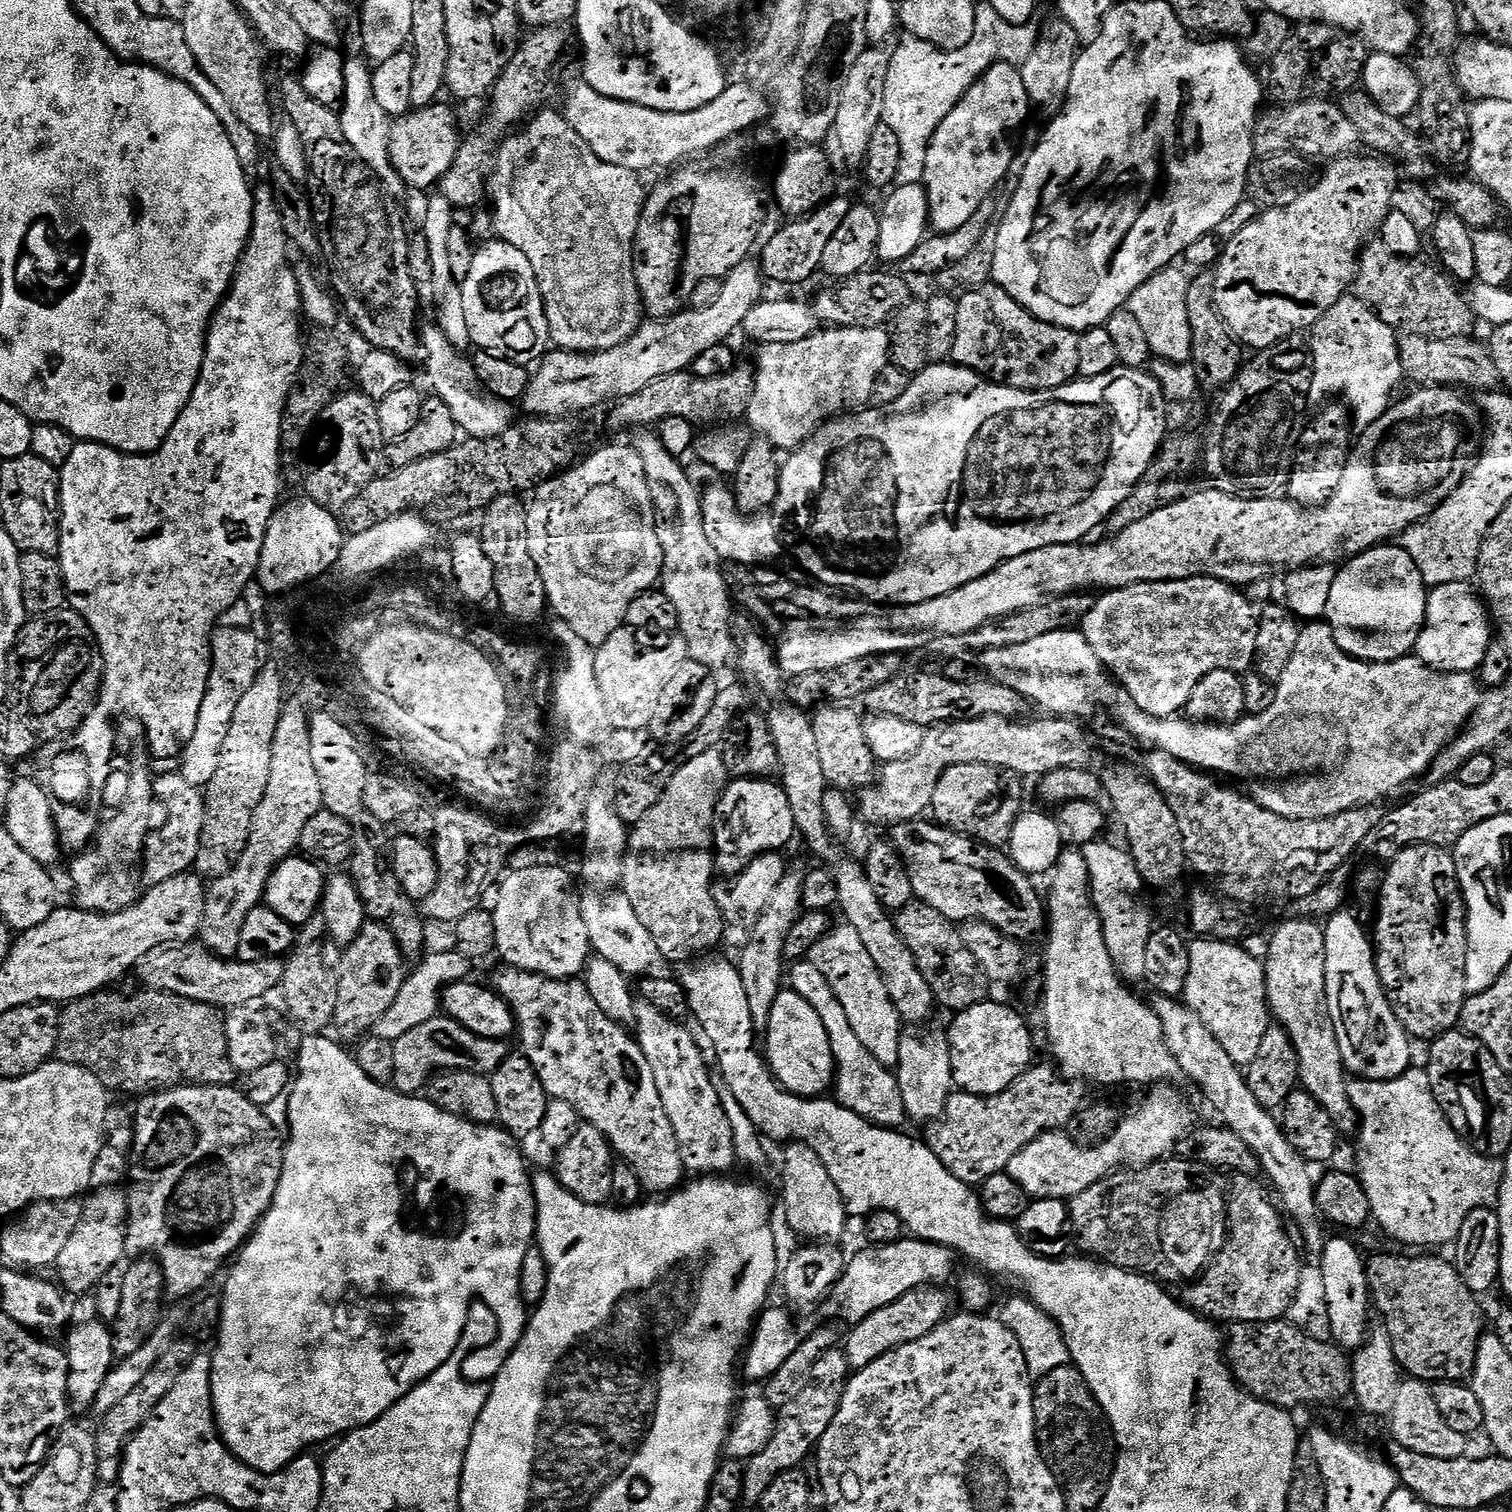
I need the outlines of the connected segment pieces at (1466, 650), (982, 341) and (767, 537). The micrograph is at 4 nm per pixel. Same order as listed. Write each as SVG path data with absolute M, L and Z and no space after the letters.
M1447 584L1431 589L1428 594L1428 605L1424 615L1424 626L1416 636L1415 655L1420 661L1435 672L1470 672L1479 669L1482 658L1488 656L1489 648L1494 644L1494 628L1490 623L1490 612L1485 601L1475 591L1467 592L1467 587L1458 584Z
M994 282L983 284L981 288L963 293L957 299L956 309L958 327L954 333L951 363L968 368L994 384L1005 384L1007 388L1017 388L1023 392L1045 392L1063 384L1071 384L1077 379L1079 335L1069 328L1047 324L1045 320L1030 314L1005 288L1000 288Z
M708 486L703 489L700 505L706 534L721 561L733 560L736 564L748 564L747 566L768 566L776 562L786 552L779 523L771 515L749 514L742 510L731 487L716 487Z

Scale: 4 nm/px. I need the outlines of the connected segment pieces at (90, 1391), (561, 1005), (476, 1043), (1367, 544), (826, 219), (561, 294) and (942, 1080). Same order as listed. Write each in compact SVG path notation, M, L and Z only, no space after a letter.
M84 1298L71 1309L71 1327L67 1329L68 1344L68 1398L73 1413L84 1412L95 1405L98 1392L106 1383L110 1370L117 1363L118 1357L112 1341L113 1329L105 1324L96 1313L96 1301Z
M504 971L508 972L497 974L494 991L512 1008L520 1044L524 1047L521 1048L522 1055L532 1063L544 1091L551 1099L572 1106L583 1123L593 1124L602 1130L612 1145L613 1153L636 1175L636 1181L645 1193L675 1193L685 1183L686 1177L682 1150L678 1146L674 1126L670 1126L670 1118L666 1118L662 1094L658 1094L658 1085L654 1082L654 1070L650 1070L650 1062L646 1062L646 1054L642 1054L639 1039L633 1033L631 1036L627 1027L615 1024L602 1014L602 1010L598 1010L598 1002L590 998L584 983L553 982L531 972Z
M452 1026L449 1032L436 1032L433 1036L424 1035L405 1038L395 1045L392 1084L395 1091L401 1092L403 1096L416 1096L423 1093L420 1091L424 1087L427 1089L430 1081L437 1074L472 1072L478 1076L491 1077L493 1073L499 1071L500 1065L510 1055L507 1043L487 1040L459 1026Z
M1420 386L1412 391L1416 392L1410 393L1405 400L1397 399L1395 403L1384 411L1382 418L1378 418L1378 422L1374 422L1374 426L1365 428L1359 433L1352 451L1348 454L1348 465L1342 474L1342 482L1338 482L1338 490L1328 501L1326 501L1325 504L1320 504L1317 508L1306 508L1302 504L1297 504L1296 501L1291 498L1245 498L1240 494L1233 494L1231 492L1225 492L1215 486L1208 486L1208 489L1206 489L1205 492L1193 491L1191 494L1181 498L1178 502L1174 502L1162 510L1154 510L1154 514L1146 514L1146 518L1134 522L1126 530L1115 533L1115 535L1111 537L1113 540L1104 540L1101 544L1088 544L1092 542L1055 544L1054 546L1046 546L1042 550L1030 550L1030 554L1022 554L1018 558L1010 558L1005 564L999 564L990 574L986 574L982 578L978 578L974 582L970 582L966 586L962 586L950 594L939 596L933 600L927 600L921 604L905 604L903 606L891 608L888 606L881 606L875 602L857 602L852 598L844 598L848 600L839 600L839 598L836 597L839 595L829 594L827 591L821 590L819 587L816 587L817 589L803 588L800 584L792 585L787 584L787 582L781 582L774 586L762 586L761 584L751 586L752 588L748 588L744 592L744 604L748 607L748 612L754 619L761 620L761 622L756 622L759 622L762 625L763 631L774 641L776 660L780 664L780 668L784 671L785 677L799 678L808 674L814 674L816 671L838 670L847 664L853 664L859 660L868 660L871 656L909 654L908 652L914 651L915 648L924 648L927 644L928 647L935 645L937 640L944 640L947 636L970 634L982 626L986 626L993 622L999 622L1007 617L1013 616L1016 612L1025 612L1029 608L1039 608L1042 604L1053 598L1069 594L1080 594L1085 590L1092 590L1088 588L1111 590L1113 588L1125 588L1131 584L1153 584L1159 580L1186 580L1191 576L1212 576L1215 580L1224 580L1226 583L1233 586L1245 586L1244 584L1252 584L1255 580L1260 580L1263 576L1270 575L1275 568L1299 570L1301 568L1309 567L1309 565L1336 566L1341 562L1351 560L1353 556L1360 556L1364 552L1369 552L1372 548L1379 548L1387 545L1389 542L1395 541L1406 531L1406 529L1412 528L1415 524L1422 523L1422 521L1430 514L1434 514L1434 510L1438 510L1438 506L1442 502L1446 502L1446 498L1450 498L1450 494L1454 489L1464 481L1464 477L1467 476L1470 471L1470 465L1475 461L1482 447L1482 437L1486 432L1486 421L1479 407L1477 407L1473 401L1471 404L1471 402L1464 397L1467 395L1465 395L1463 391L1457 390L1452 386Z
M839 194L833 195L824 201L820 207L815 208L811 214L793 219L788 222L785 228L780 228L768 241L763 241L758 252L758 263L760 271L769 281L776 284L804 284L815 272L821 271L822 253L830 243L830 238L838 231L838 226L842 226L842 221L846 219L846 214L850 214L853 201L847 200Z
M559 111L534 116L512 134L517 136L509 135L495 153L487 187L494 232L496 228L499 239L530 258L540 280L549 341L566 352L605 352L626 344L646 320L634 262L634 238L644 209L646 184L644 188L641 177L632 170L598 158Z
M947 1031L932 1032L925 1040L905 1035L900 1041L895 1073L902 1090L902 1102L906 1106L908 1120L916 1124L930 1123L929 1125L939 1121L948 1111L948 1101L954 1095Z

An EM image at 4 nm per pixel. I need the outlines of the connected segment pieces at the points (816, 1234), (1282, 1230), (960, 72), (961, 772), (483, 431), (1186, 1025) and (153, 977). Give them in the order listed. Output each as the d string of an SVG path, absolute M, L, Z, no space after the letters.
M792 1142L784 1152L784 1216L788 1224L808 1242L836 1242L844 1232L844 1223L850 1220L850 1213L844 1207L842 1194L834 1186L834 1178L826 1174L822 1158L814 1154L808 1145Z
M1244 1186L1228 1200L1228 1238L1204 1275L1189 1283L1182 1300L1192 1311L1213 1321L1270 1322L1283 1320L1300 1288L1301 1253L1288 1237L1285 1217L1256 1186Z
M980 10L976 14L974 38L970 38L968 45L957 52L947 53L908 38L904 38L900 45L895 45L886 79L883 123L888 124L894 134L898 134L898 146L902 146L897 185L923 181L926 154L938 126L942 126L946 114L958 106L960 99L987 68L1001 61L1022 62L1032 53L1033 41L1024 40L1020 32L1023 32L1021 25L998 18L994 11Z
M979 765L952 768L938 782L934 792L934 802L930 809L931 815L936 815L933 816L935 823L952 829L959 836L968 836L979 843L1003 849L1011 841L1016 821L1025 811L1024 792L1020 789L1019 783L1021 784L1021 781L1015 775L1001 772L995 768L981 768Z
M439 326L423 329L422 352L425 357L428 355L428 380L436 391L433 392L435 399L450 406L450 414L454 414L457 429L465 437L488 440L491 436L501 436L507 428L512 427L513 405L507 400L499 400L480 385L480 379L471 359L467 355L464 357L465 353L452 345Z
M1160 998L1155 1002L1157 1004L1154 1004L1154 1011L1156 1017L1160 1019L1166 1046L1170 1054L1174 1054L1181 1073L1185 1077L1188 1075L1204 1091L1209 1106L1224 1119L1221 1120L1223 1127L1238 1134L1238 1138L1242 1138L1242 1142L1246 1142L1248 1149L1258 1158L1263 1175L1265 1177L1268 1175L1272 1179L1272 1184L1280 1195L1279 1203L1283 1211L1289 1217L1292 1215L1291 1219L1300 1225L1300 1232L1305 1239L1304 1248L1316 1254L1323 1253L1326 1243L1325 1225L1318 1215L1317 1181L1314 1176L1312 1180L1312 1172L1304 1161L1307 1159L1292 1147L1277 1117L1275 1120L1272 1117L1275 1115L1270 1114L1269 1109L1262 1107L1258 1098L1254 1098L1241 1065L1236 1064L1234 1058L1226 1054L1226 1050L1222 1050L1218 1038L1214 1038L1210 1030L1206 1030L1202 1018L1198 1018L1198 1014L1194 1014L1187 1004L1177 1002L1175 999Z
M189 942L153 952L139 965L138 973L151 991L181 996L199 1004L208 1004L217 1010L235 1010L255 1005L255 1000L262 999L267 992L275 988L277 991L284 983L285 969L283 959L242 964L236 958L215 956L203 943Z

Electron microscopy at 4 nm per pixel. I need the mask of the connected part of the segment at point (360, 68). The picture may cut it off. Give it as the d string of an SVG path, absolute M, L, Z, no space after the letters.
M349 57L344 63L346 86L344 87L344 99L338 108L340 129L345 142L356 148L358 158L362 158L366 166L370 166L376 179L389 193L405 191L404 180L396 172L390 156L390 130L392 129L390 117L384 113L382 106L378 106L378 98L374 98L373 69L363 57L360 58Z

